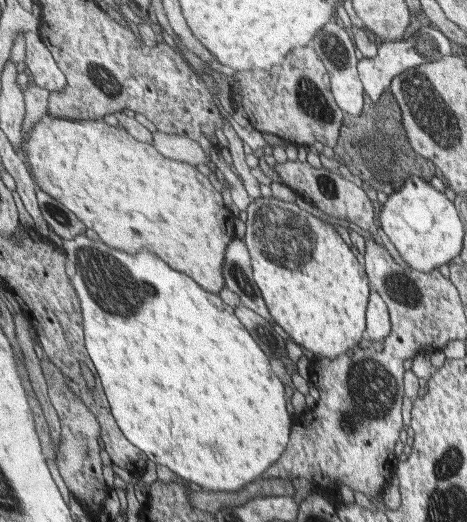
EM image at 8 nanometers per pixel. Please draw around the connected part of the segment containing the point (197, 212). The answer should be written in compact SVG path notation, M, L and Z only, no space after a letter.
M45 119L34 125L23 140L23 155L29 159L33 178L40 188L61 201L70 211L96 231L101 240L117 249L137 254L149 248L161 254L172 267L195 278L213 293L227 287L225 264L229 244L236 240L237 216L227 208L223 192L213 186L209 171L188 162L169 158L151 143L135 138L123 126L113 126L107 119Z

